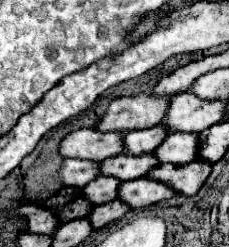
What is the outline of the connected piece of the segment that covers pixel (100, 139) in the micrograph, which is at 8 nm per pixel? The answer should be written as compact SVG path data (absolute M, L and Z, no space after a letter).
M81 128L67 134L61 140L59 154L63 158L83 158L83 160L105 160L123 152L123 134L117 132L97 132L91 128Z

